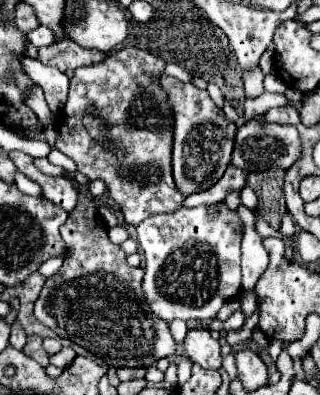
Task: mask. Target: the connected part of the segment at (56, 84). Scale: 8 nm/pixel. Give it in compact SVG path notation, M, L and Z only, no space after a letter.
M21 55L17 57L19 63L21 63L21 69L23 73L39 83L45 91L45 101L49 105L49 109L53 111L55 117L61 115L63 111L63 103L67 99L67 91L69 91L69 77L65 73L61 73L59 69L53 69L53 67L47 67L43 63L39 63L37 59L31 59L27 55Z

